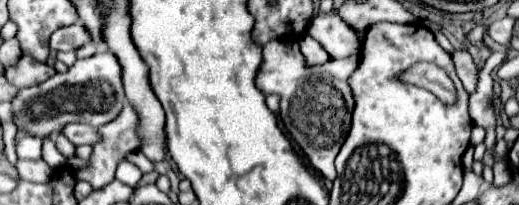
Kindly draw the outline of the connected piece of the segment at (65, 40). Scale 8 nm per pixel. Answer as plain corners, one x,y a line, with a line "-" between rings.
73,24
67,28
59,28
49,42
51,50
77,50
79,46
87,44
91,40
89,32
83,28
83,24

